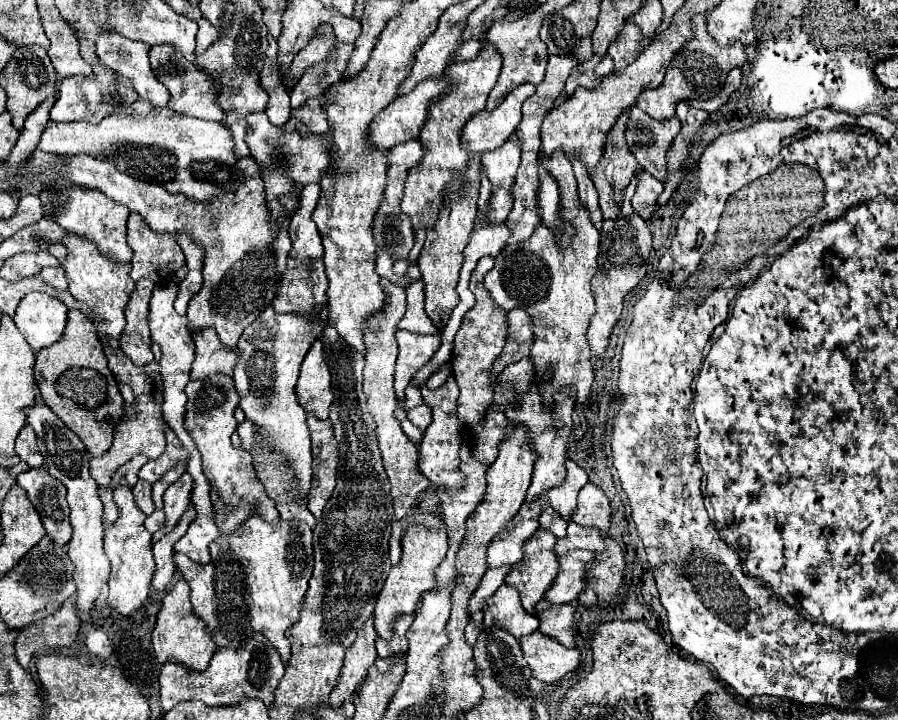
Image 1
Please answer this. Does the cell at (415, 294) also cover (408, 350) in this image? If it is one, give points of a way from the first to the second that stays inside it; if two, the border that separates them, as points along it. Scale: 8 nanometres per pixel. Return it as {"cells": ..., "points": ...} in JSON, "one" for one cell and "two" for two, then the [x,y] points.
{"cells":"two","points":[[398,329],[407,330],[409,332],[412,332],[413,334],[419,334],[421,336],[435,335],[439,332]]}

